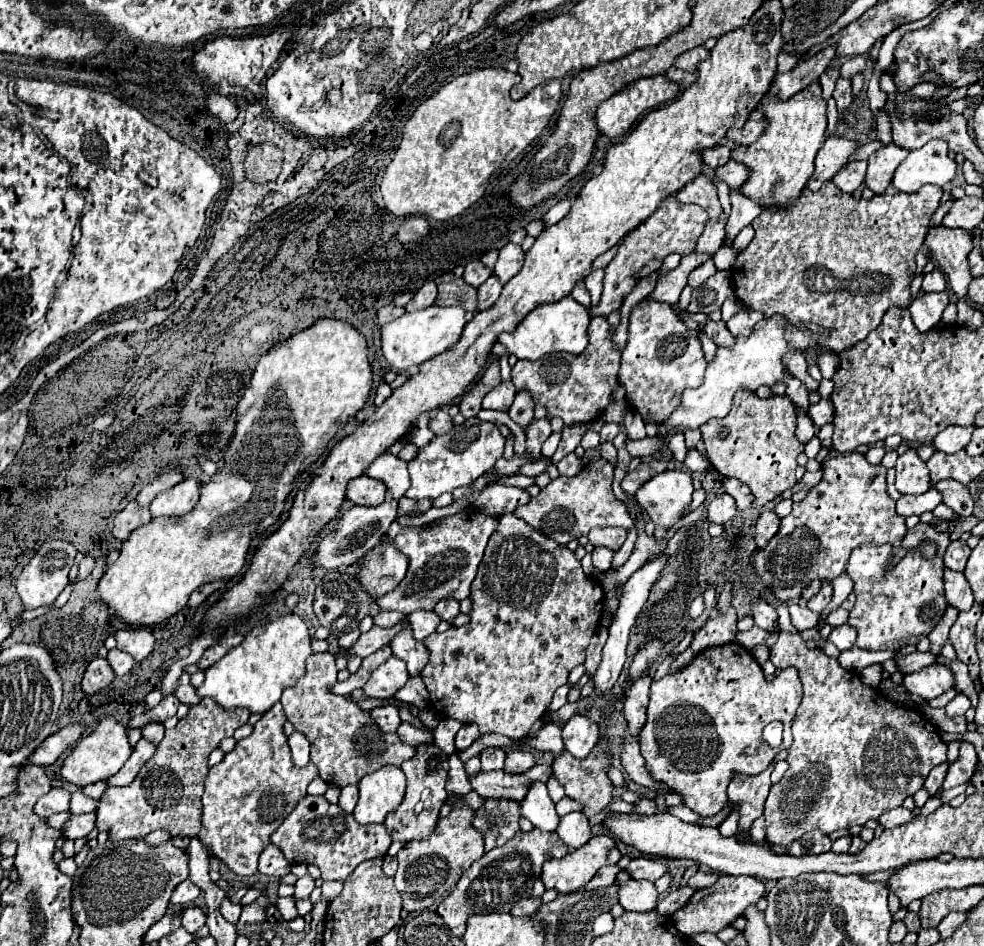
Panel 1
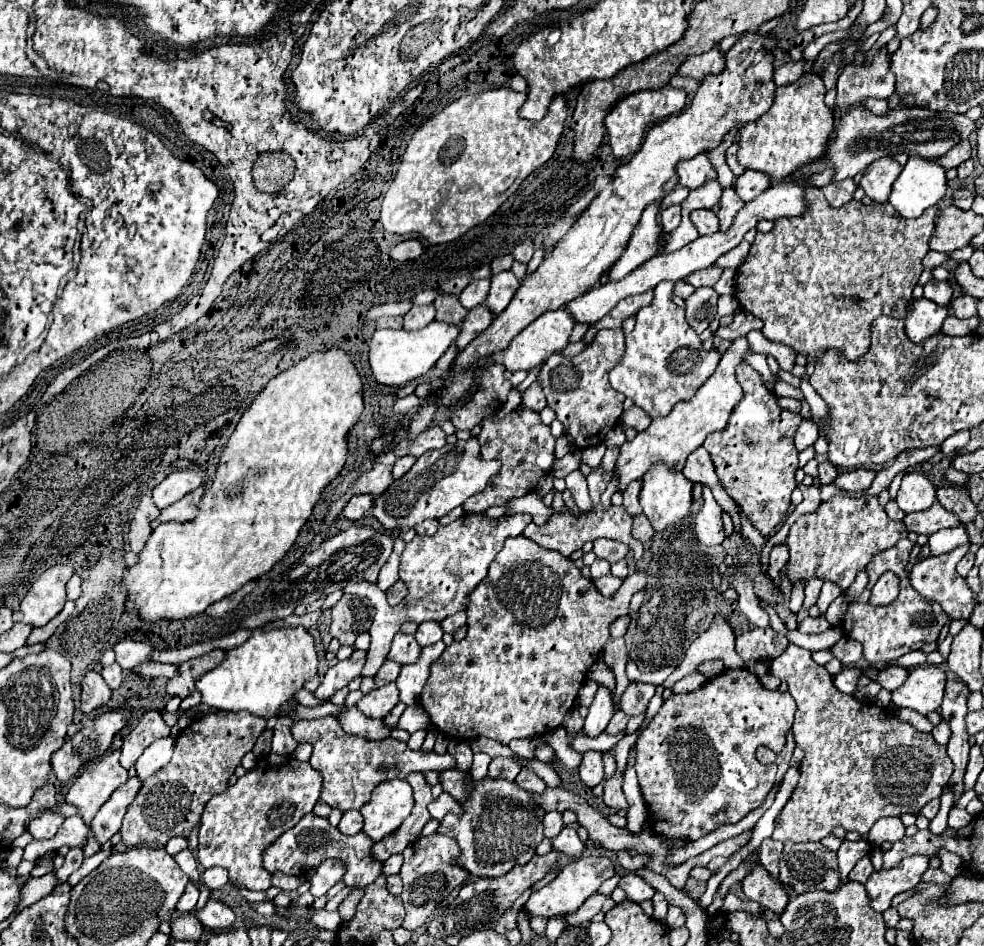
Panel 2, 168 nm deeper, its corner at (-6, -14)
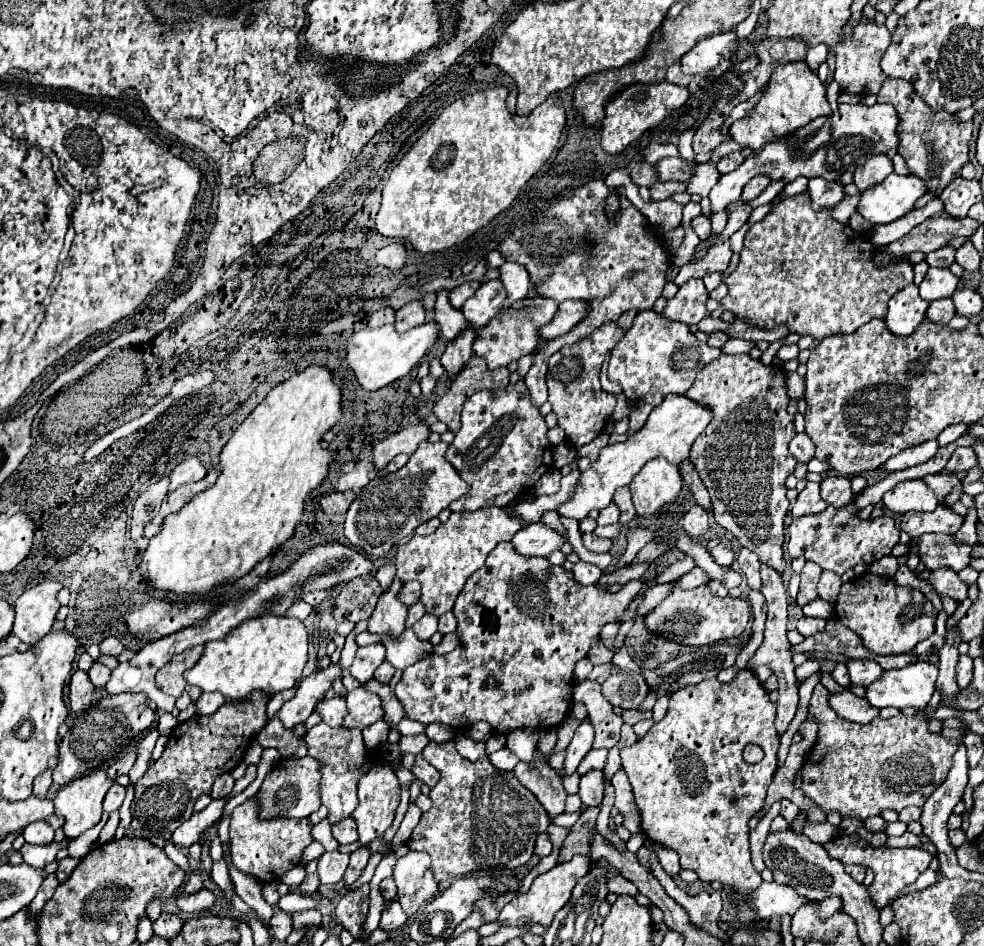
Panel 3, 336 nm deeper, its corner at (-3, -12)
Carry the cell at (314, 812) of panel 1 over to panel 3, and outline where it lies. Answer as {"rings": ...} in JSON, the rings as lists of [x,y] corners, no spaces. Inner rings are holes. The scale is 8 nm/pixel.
{"rings":[[[250,796],[244,804],[236,806],[230,820],[230,852],[234,866],[254,876],[260,882],[274,882],[280,880],[280,876],[288,870],[292,870],[300,858],[302,850],[312,842],[310,830],[312,822],[308,818],[296,820],[296,818],[260,818],[258,816],[258,796]]]}

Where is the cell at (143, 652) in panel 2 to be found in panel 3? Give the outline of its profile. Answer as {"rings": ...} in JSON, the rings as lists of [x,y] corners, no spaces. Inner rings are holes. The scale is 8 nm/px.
{"rings":[[[102,640],[100,642],[100,654],[118,656],[122,650],[124,650],[124,646],[120,644],[120,640]]]}

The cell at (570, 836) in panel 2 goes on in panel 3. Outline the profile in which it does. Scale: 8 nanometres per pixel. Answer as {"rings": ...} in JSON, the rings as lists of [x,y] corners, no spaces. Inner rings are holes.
{"rings":[[[538,834],[534,854],[540,856],[540,858],[544,858],[544,856],[548,856],[550,852],[552,852],[552,844],[550,844],[550,840],[548,840],[548,834]]]}

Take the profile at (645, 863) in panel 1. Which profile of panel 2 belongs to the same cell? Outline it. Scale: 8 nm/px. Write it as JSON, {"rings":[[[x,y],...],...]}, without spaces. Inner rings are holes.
{"rings":[[[625,874],[625,876],[619,880],[619,886],[625,890],[627,900],[631,900],[631,902],[651,900],[653,894],[657,892],[651,884],[647,884],[647,882],[645,882],[641,876],[637,876],[637,874]]]}

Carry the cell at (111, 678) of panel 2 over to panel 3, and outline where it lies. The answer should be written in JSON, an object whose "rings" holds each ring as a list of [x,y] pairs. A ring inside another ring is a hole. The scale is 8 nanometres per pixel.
{"rings":[[[92,664],[92,668],[88,670],[88,678],[90,678],[90,682],[96,686],[96,688],[102,688],[106,682],[108,682],[108,678],[110,678],[110,668],[106,668],[104,664]]]}

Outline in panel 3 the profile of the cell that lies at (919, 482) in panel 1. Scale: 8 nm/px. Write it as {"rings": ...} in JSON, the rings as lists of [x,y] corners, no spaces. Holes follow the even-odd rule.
{"rings":[[[922,480],[898,482],[882,496],[882,502],[894,514],[906,514],[910,510],[932,512],[938,506],[934,492]]]}

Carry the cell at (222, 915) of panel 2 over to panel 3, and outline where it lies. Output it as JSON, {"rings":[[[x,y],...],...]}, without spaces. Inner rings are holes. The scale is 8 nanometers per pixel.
{"rings":[[[204,888],[198,890],[196,894],[190,894],[190,896],[186,896],[186,894],[178,896],[178,908],[184,914],[200,914],[202,910],[210,908],[214,902],[216,902],[214,894],[210,890],[204,890]]]}

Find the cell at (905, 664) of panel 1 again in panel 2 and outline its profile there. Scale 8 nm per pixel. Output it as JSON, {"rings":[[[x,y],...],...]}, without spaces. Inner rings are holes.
{"rings":[[[889,666],[885,670],[879,670],[879,684],[885,690],[895,690],[899,688],[899,684],[903,684],[903,680],[907,680],[907,668],[901,666]]]}

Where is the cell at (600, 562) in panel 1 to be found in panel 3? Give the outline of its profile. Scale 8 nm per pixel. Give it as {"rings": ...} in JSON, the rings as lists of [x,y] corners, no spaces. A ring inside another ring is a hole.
{"rings":[[[576,562],[574,564],[574,568],[572,568],[572,574],[576,576],[576,580],[580,582],[580,584],[598,584],[598,580],[600,580],[600,576],[602,576],[602,570],[598,568],[598,566],[594,566],[594,564],[588,564],[588,562]]]}

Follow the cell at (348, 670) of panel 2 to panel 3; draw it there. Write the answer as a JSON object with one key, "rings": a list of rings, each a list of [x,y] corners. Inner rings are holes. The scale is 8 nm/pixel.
{"rings":[[[330,664],[322,672],[314,672],[300,682],[294,698],[290,698],[278,712],[278,718],[286,730],[292,730],[294,726],[306,722],[306,718],[314,712],[314,704],[324,698],[326,690],[332,688],[332,680],[340,672],[342,672],[340,666]]]}

